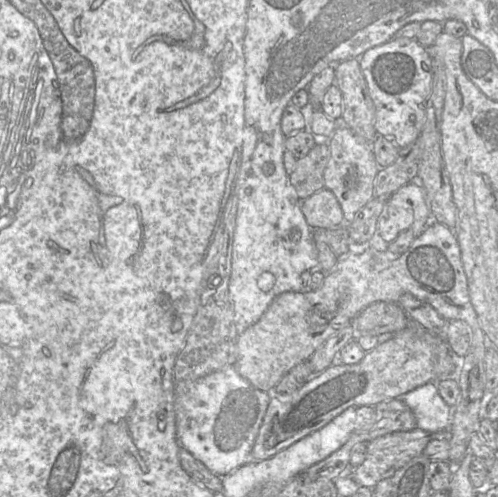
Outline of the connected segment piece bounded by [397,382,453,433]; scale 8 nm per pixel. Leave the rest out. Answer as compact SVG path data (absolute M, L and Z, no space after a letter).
M428 382L397 399L401 399L411 409L416 428L429 433L448 432L453 408L440 396L436 382Z

